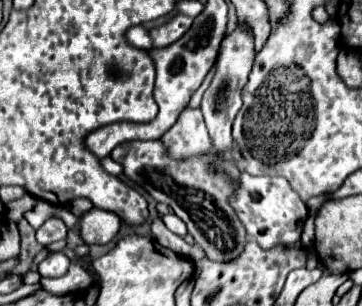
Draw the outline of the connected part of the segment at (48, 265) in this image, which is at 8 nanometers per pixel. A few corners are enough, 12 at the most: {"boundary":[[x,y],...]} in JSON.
{"boundary":[[56,252],[40,262],[42,278],[60,278],[70,266],[68,256]]}

